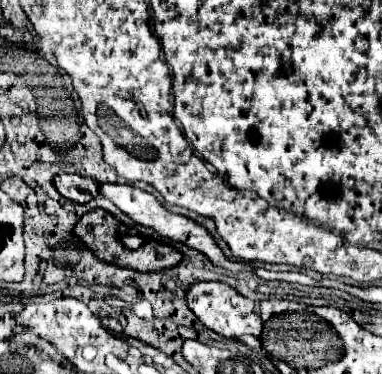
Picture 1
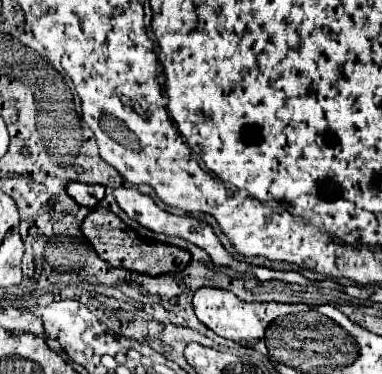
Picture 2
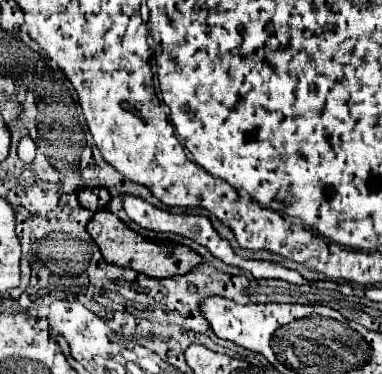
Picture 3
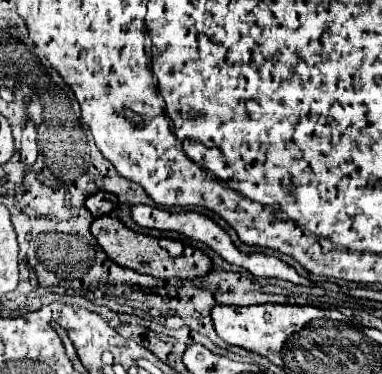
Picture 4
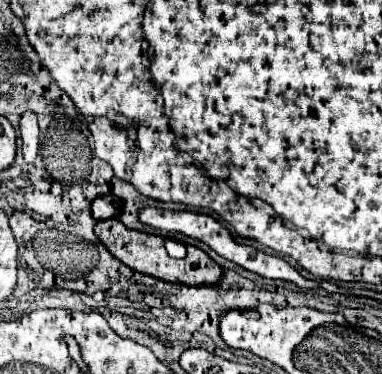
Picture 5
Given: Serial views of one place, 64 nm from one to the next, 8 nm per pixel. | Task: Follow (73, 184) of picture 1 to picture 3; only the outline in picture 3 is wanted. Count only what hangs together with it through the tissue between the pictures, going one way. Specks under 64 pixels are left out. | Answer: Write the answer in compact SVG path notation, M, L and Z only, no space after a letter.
M82 188L78 190L78 202L88 208L90 212L98 212L110 202L110 192L104 188Z

